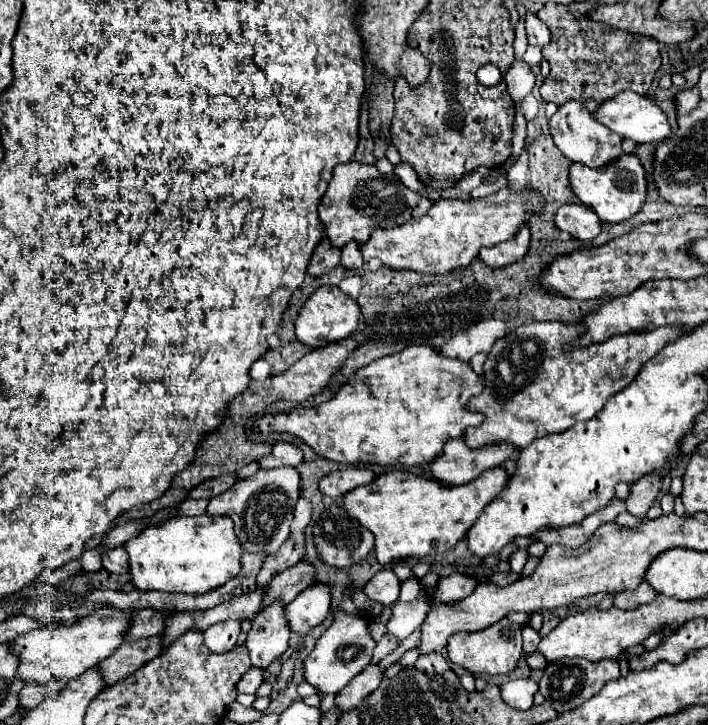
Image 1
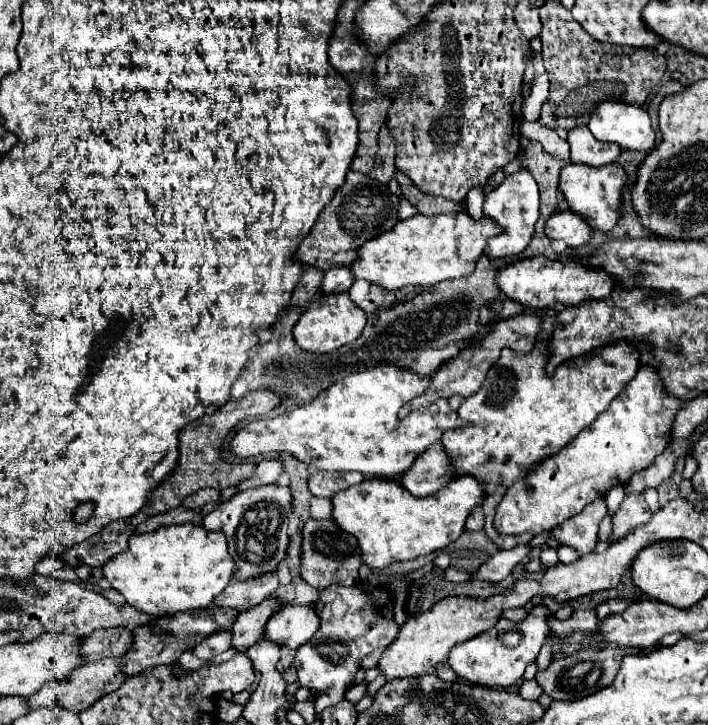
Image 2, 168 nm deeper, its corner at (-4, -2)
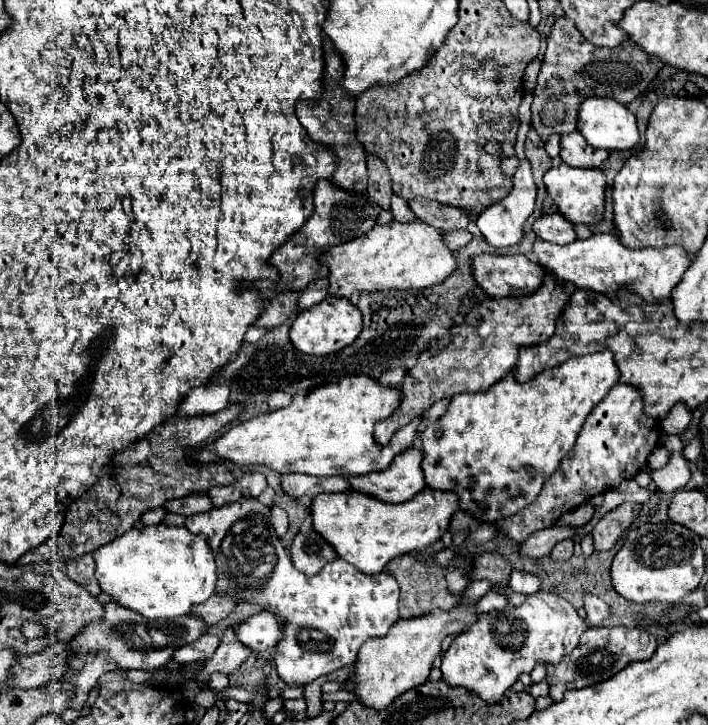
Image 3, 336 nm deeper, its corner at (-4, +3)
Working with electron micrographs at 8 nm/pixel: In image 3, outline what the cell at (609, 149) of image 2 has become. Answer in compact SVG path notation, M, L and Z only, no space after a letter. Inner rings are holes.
M577 131L561 137L561 159L571 167L595 169L601 167L607 157L609 157L607 151L589 147L589 143L585 143L583 135Z

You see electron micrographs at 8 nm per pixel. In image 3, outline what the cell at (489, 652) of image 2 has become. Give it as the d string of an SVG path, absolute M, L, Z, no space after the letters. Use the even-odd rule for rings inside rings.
M555 593L529 595L523 605L513 607L513 621L501 613L483 613L449 645L441 657L443 681L451 687L465 687L485 703L499 703L503 693L511 689L521 673L531 673L541 661L555 665L563 655L569 655L579 637L591 629L573 609L573 605Z

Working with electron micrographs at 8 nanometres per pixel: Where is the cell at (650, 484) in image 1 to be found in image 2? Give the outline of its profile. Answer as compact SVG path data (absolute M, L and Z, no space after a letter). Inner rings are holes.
M637 494L625 496L625 500L621 502L619 510L613 516L613 538L611 538L611 542L625 536L629 530L645 524L651 518L651 514L653 512L647 504L637 502Z

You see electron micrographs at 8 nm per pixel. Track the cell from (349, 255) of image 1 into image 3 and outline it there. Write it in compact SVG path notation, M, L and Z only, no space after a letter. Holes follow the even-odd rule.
M317 279L313 283L309 283L309 287L305 287L305 291L301 291L299 295L299 309L309 309L317 303L321 303L327 297L327 279Z

